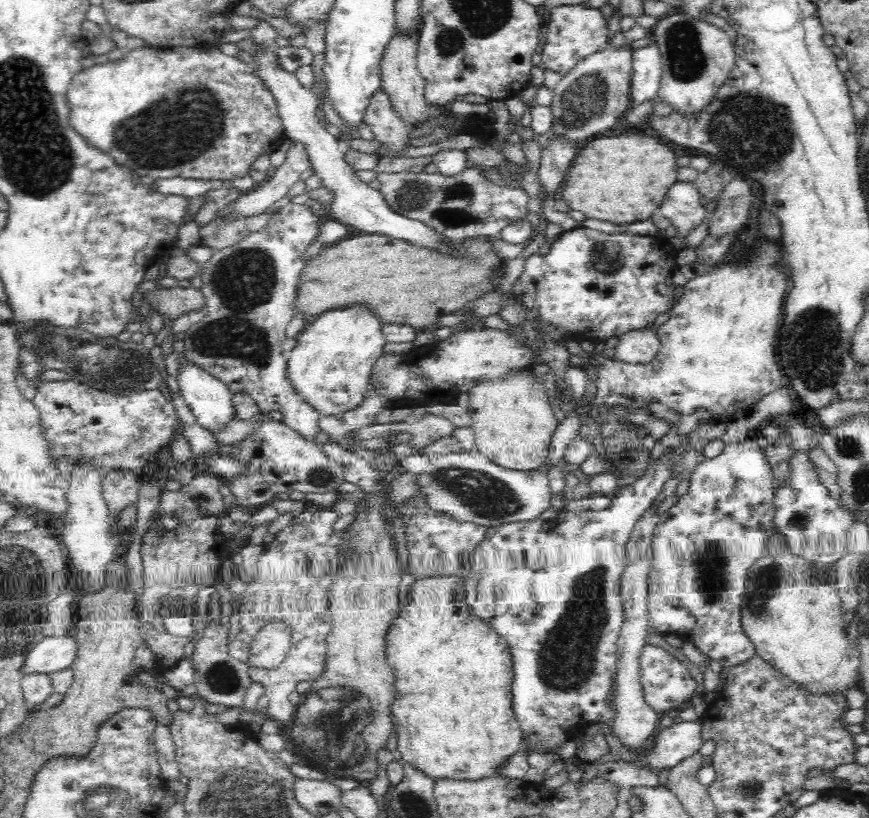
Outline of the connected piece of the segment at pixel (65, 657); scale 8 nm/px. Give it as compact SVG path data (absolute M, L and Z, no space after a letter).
M45 637L36 644L25 657L21 667L21 676L30 674L48 674L69 668L75 660L77 645L74 637Z

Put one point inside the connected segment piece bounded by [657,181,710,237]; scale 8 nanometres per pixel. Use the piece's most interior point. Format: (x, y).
(682, 206)

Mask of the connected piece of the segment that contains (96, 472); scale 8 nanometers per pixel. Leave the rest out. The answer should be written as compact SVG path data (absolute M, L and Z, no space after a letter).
M78 465L72 468L68 478L69 488L64 494L68 508L62 520L65 523L60 536L62 546L70 552L70 564L75 570L78 591L97 593L105 585L105 572L108 563L117 555L115 544L108 538L108 505L104 500L101 481L105 474L103 469L94 469L90 465Z

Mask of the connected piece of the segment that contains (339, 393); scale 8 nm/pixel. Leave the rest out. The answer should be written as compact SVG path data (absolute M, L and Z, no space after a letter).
M362 305L329 310L312 321L313 323L297 334L297 344L287 354L286 380L290 381L290 388L294 389L294 393L320 416L343 414L347 410L355 409L364 400L374 365L385 354L383 350L387 342L380 334L378 319L374 318L370 310L362 308Z

